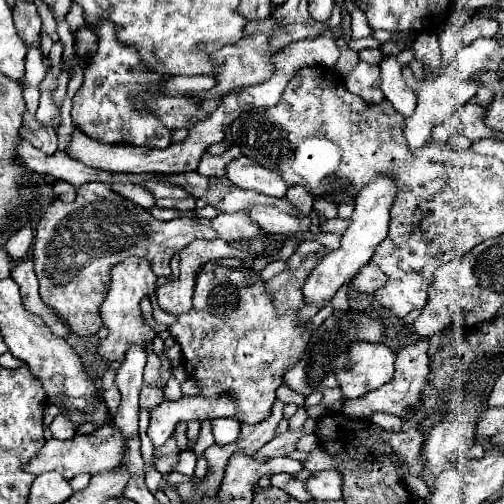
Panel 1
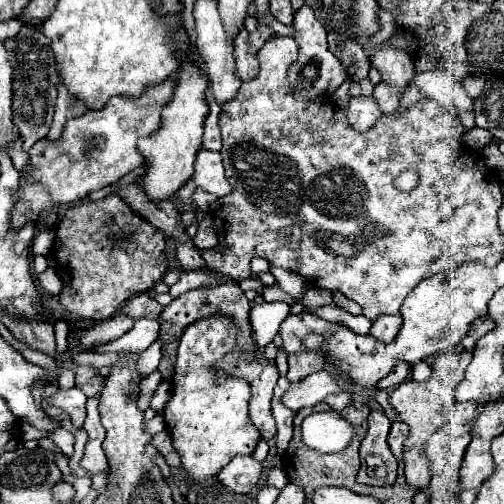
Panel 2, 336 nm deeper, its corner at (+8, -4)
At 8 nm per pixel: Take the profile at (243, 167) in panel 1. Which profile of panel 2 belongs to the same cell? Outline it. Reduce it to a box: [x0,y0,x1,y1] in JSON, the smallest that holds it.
[194,150,232,196]

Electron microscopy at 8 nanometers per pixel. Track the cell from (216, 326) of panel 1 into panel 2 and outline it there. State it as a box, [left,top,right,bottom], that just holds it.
[164,314,260,492]

